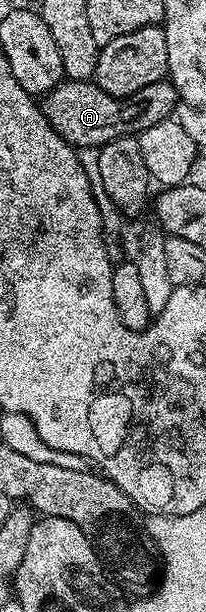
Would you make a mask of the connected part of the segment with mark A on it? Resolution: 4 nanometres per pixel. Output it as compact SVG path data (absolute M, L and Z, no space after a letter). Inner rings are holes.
M169 78L152 81L152 85L144 85L144 89L128 97L112 97L93 81L66 79L45 95L40 106L52 129L56 129L56 133L60 133L71 147L97 149L113 139L138 137L152 125L169 120L175 114L178 102L178 92Z

